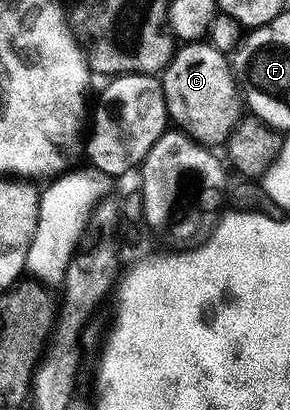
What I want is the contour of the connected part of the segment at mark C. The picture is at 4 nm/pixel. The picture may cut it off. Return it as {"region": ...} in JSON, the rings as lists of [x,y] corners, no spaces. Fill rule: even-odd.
{"region":[[[208,40],[183,43],[162,72],[162,81],[169,119],[201,146],[217,148],[227,143],[241,120],[242,90],[238,82],[236,86],[237,75],[229,55],[210,43]]]}

